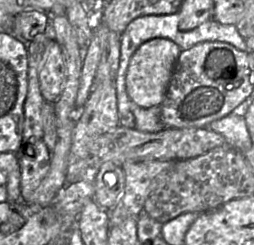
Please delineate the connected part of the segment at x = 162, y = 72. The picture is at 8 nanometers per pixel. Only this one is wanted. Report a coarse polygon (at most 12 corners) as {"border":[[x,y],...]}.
{"border":[[164,38],[137,48],[126,72],[134,104],[162,103],[180,52]]}

